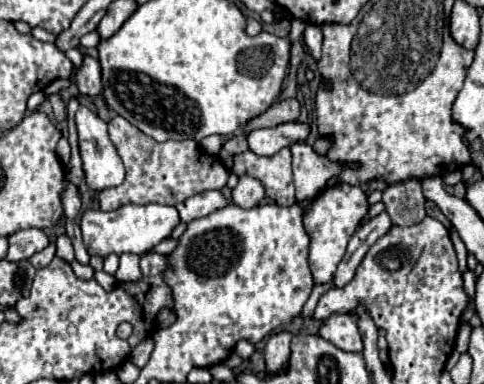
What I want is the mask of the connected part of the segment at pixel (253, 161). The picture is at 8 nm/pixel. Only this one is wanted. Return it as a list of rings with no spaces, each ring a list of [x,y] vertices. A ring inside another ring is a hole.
[[[281,149],[273,157],[259,157],[253,151],[245,151],[233,155],[231,171],[237,177],[249,175],[263,183],[265,195],[273,199],[277,205],[293,205],[295,203],[295,187],[291,173],[291,157],[289,149]]]

